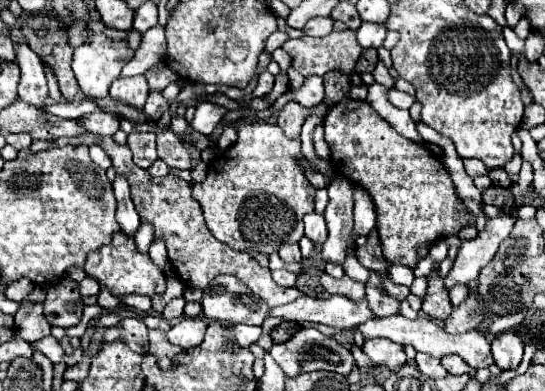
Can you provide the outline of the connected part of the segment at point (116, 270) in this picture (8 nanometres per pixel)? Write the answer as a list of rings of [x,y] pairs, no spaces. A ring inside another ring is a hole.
[[[122,233],[114,235],[110,245],[94,251],[94,255],[88,255],[84,271],[90,277],[94,277],[96,281],[100,281],[118,299],[132,295],[132,293],[152,297],[156,293],[164,293],[164,289],[166,289],[164,273],[150,261],[148,255],[142,255],[136,251],[134,239],[126,239],[126,235],[122,235]]]

